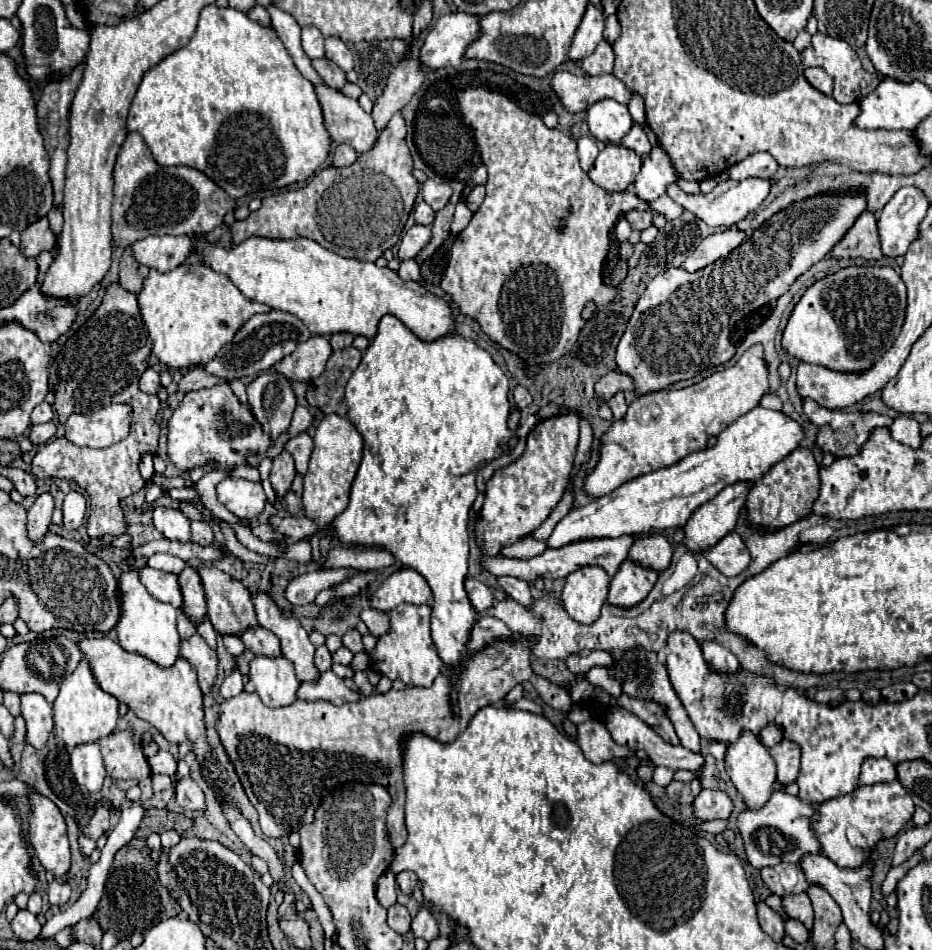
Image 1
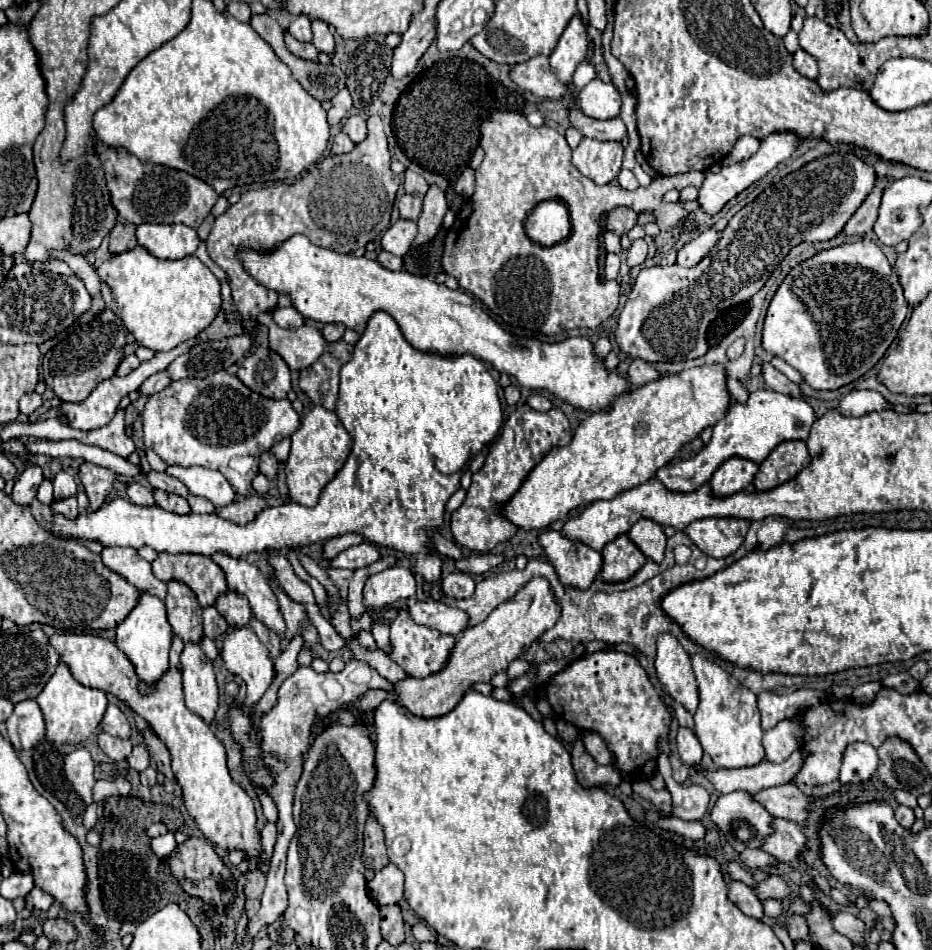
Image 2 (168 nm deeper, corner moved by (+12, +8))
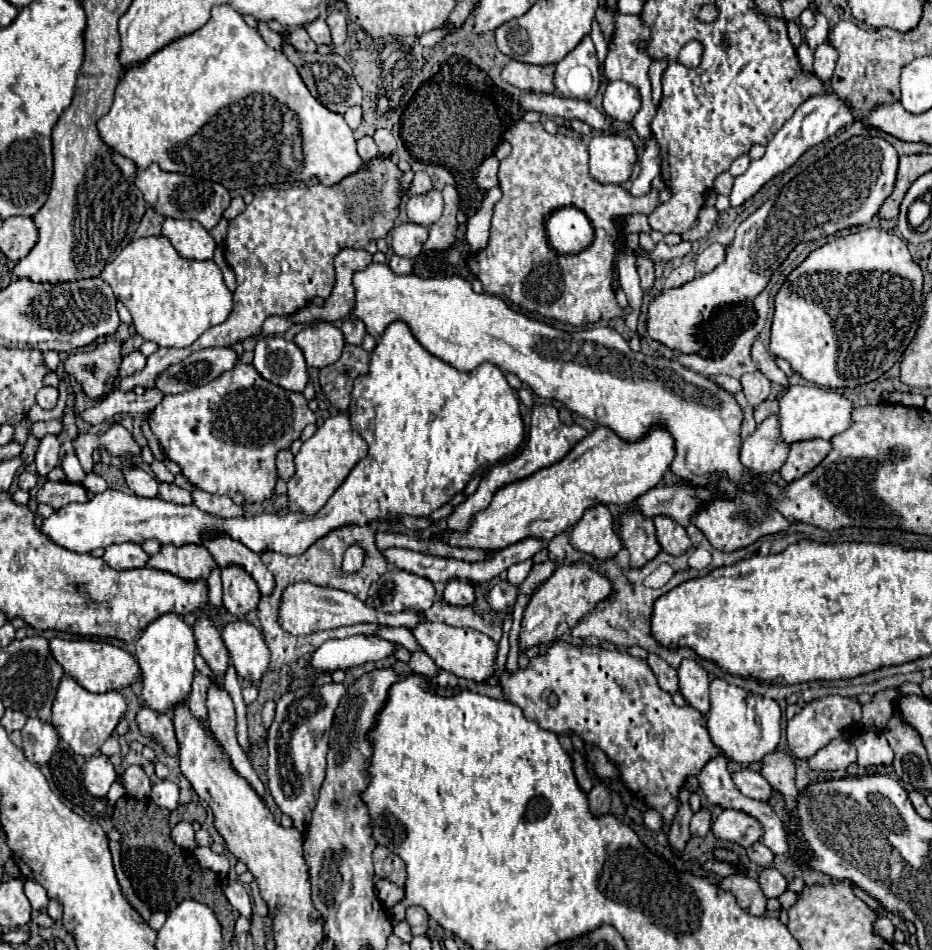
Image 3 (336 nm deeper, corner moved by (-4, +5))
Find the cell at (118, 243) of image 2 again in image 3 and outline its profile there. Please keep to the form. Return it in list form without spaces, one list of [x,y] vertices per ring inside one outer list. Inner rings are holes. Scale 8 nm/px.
[[[152,207],[146,209],[142,221],[140,221],[140,227],[138,231],[134,233],[134,239],[140,239],[140,237],[150,237],[150,235],[160,235],[160,229],[162,229],[162,223],[164,223],[164,215],[158,215]]]

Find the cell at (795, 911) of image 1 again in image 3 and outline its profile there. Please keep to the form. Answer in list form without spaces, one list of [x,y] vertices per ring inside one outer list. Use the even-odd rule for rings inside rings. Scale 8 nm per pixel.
[[[774,867],[762,869],[758,875],[758,883],[766,897],[780,897],[786,891],[786,879]]]

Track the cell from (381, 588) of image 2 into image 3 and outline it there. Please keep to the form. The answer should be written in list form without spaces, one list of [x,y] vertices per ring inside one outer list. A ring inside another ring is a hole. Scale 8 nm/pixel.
[[[390,567],[370,585],[366,605],[382,613],[426,611],[432,607],[434,595],[434,585],[426,577]]]

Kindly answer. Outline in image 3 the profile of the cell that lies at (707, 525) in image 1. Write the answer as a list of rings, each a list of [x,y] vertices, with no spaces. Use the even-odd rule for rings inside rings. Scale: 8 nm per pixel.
[[[770,415],[744,439],[740,459],[754,473],[770,477],[784,465],[788,451],[790,445],[780,441],[780,417]]]

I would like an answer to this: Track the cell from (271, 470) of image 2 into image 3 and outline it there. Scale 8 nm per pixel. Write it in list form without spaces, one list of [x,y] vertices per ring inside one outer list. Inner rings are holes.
[[[282,449],[276,455],[276,469],[278,469],[278,477],[288,481],[294,475],[294,455],[290,449]]]

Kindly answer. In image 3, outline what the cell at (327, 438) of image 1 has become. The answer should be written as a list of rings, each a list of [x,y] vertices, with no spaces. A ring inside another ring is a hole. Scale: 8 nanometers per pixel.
[[[340,413],[324,421],[318,431],[302,443],[300,451],[294,457],[296,473],[288,481],[288,509],[290,511],[302,511],[306,515],[318,513],[330,495],[342,485],[342,481],[348,477],[352,467],[368,453],[366,441],[352,429],[350,419]]]

